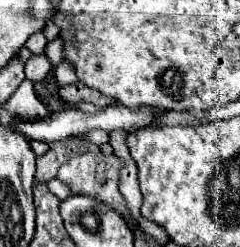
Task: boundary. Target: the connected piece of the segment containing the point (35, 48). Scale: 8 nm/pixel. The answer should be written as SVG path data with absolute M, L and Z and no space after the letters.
M37 32L37 34L33 34L23 46L25 46L31 54L43 54L43 52L45 52L45 44L47 44L47 40L45 40L43 32Z

